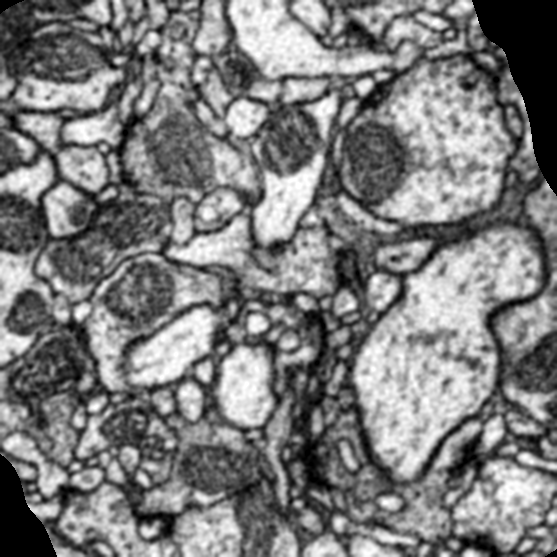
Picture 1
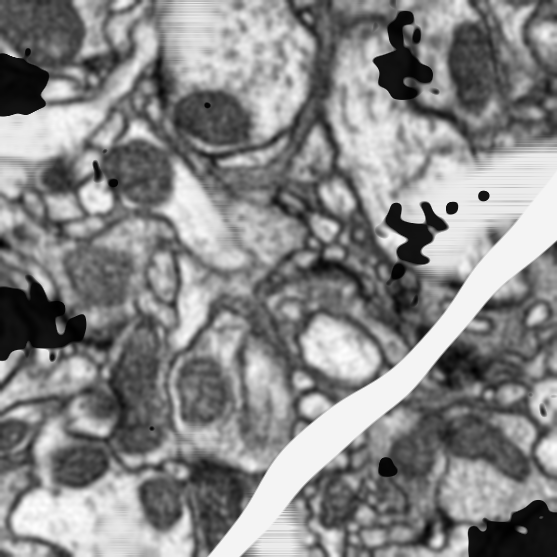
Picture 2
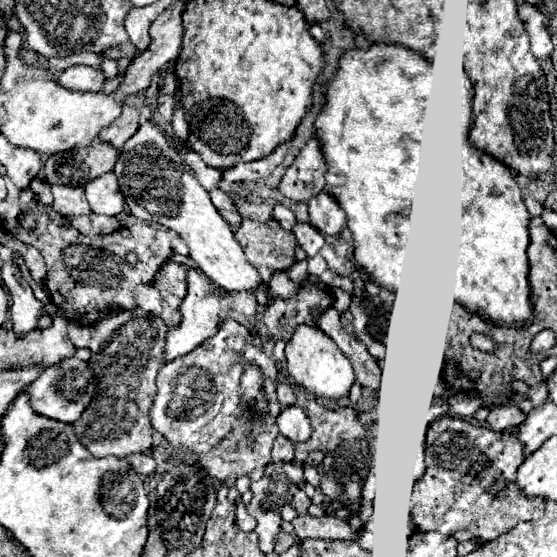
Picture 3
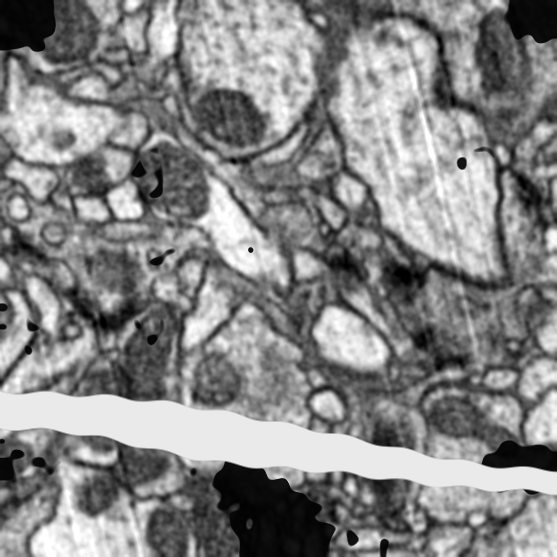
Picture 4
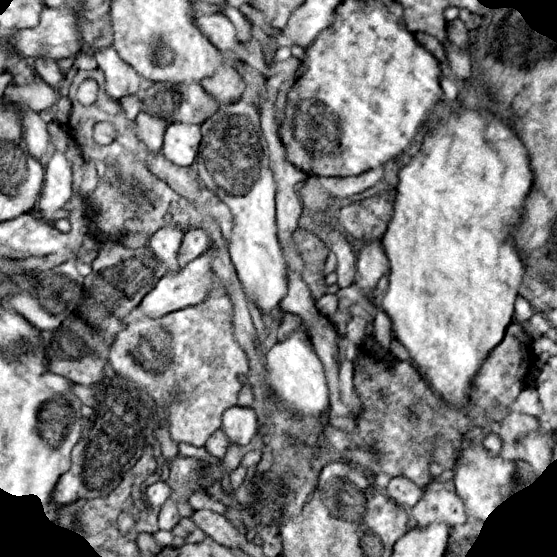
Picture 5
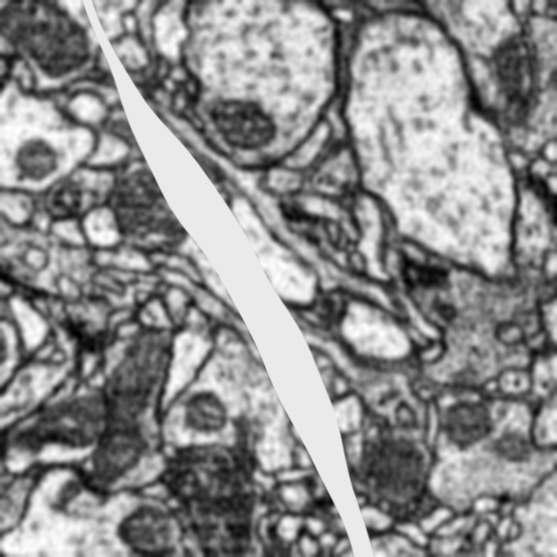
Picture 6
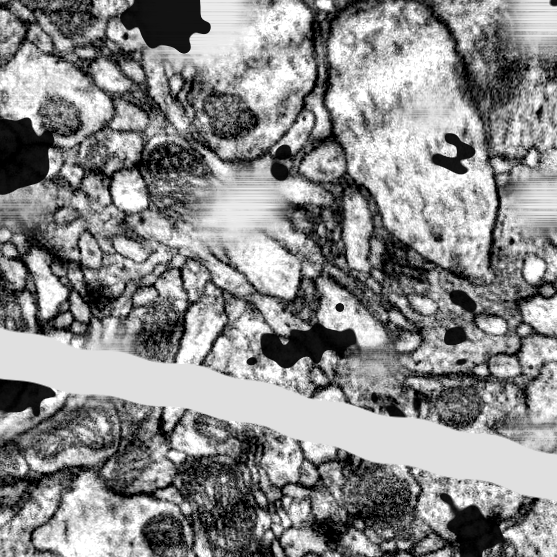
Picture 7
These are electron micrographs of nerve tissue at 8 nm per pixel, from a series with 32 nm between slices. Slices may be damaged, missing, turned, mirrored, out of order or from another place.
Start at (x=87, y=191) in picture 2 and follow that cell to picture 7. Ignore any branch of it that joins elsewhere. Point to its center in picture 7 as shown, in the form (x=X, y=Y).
(x=129, y=191)

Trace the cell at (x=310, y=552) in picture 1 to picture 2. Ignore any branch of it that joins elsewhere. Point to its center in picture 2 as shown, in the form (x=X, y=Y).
(x=546, y=398)

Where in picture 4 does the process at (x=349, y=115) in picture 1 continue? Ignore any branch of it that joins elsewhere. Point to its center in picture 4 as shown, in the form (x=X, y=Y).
(x=170, y=105)

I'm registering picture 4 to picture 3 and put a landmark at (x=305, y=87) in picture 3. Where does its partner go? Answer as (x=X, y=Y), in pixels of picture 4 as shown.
(x=315, y=75)

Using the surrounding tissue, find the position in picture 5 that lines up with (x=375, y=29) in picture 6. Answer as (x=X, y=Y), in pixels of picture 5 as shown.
(x=467, y=118)

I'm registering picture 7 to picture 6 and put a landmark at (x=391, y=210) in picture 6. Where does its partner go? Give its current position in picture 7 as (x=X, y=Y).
(x=377, y=202)

